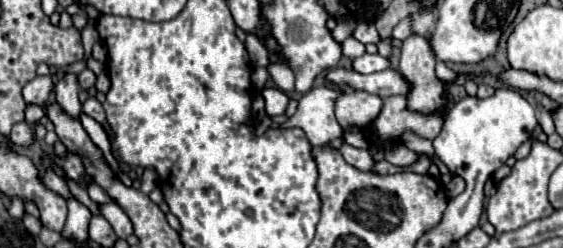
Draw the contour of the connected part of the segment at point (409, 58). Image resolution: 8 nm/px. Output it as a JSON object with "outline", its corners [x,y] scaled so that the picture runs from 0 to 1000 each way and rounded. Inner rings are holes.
{"outline":[[[730,145],[716,169],[709,290],[726,339],[723,435],[744,460],[790,460],[790,339],[773,306],[773,226],[758,145]]]}

